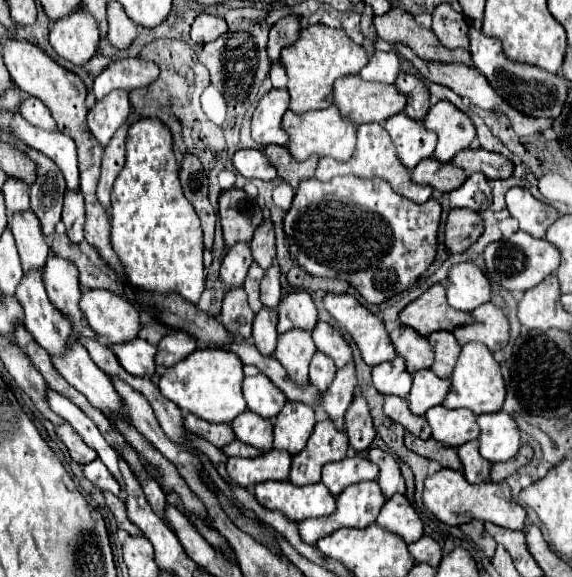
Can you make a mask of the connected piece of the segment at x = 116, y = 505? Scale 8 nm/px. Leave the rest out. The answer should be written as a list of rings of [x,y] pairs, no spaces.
[[[103,493],[105,495],[105,503],[107,503],[107,507],[111,509],[111,513],[115,515],[115,521],[117,521],[117,527],[119,529],[125,529],[129,535],[141,535],[141,531],[139,531],[139,527],[135,527],[129,519],[127,519],[127,509],[125,509],[125,503],[123,503],[123,499],[119,499],[117,495],[113,495],[113,493]]]

